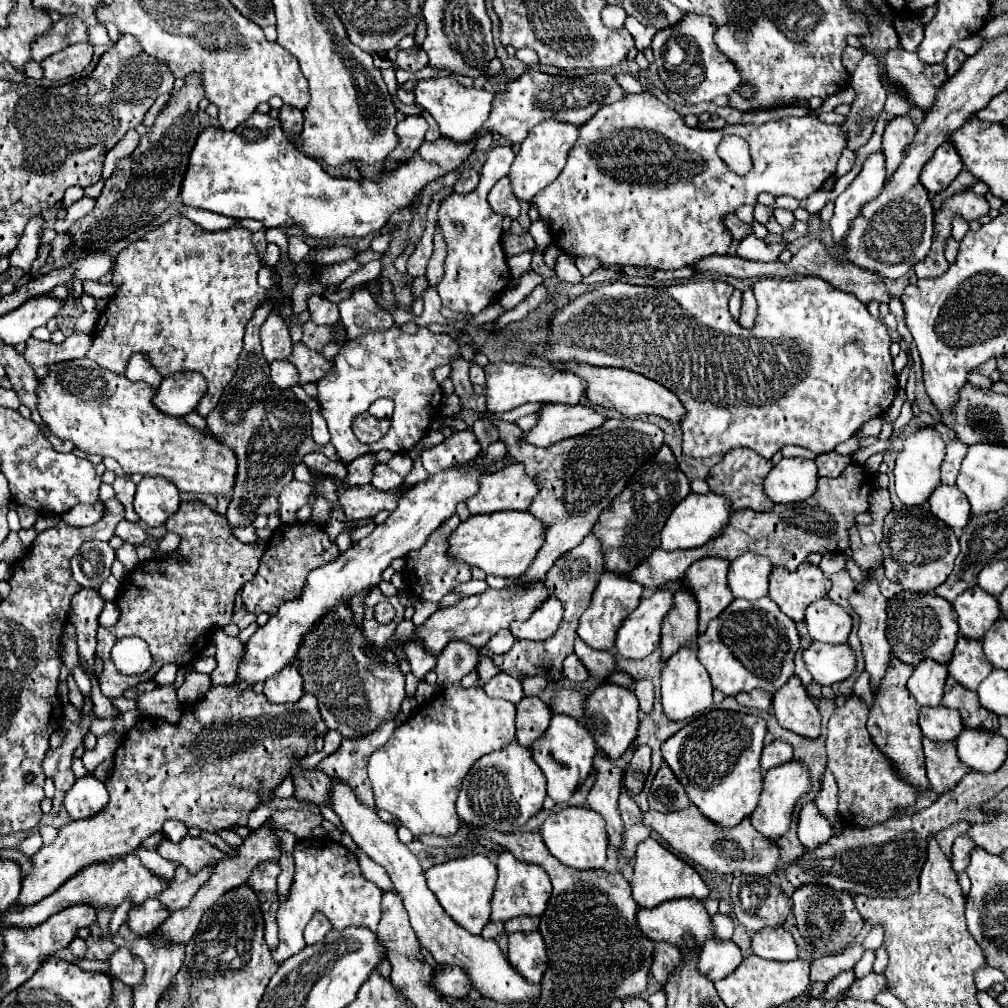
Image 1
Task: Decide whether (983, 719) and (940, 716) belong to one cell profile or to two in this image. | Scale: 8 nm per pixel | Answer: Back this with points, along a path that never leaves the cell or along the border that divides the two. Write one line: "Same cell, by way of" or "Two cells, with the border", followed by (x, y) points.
Two cells, with the border (941, 705), (946, 706), (946, 708), (953, 708), (954, 710), (957, 710), (957, 713), (960, 713), (961, 721), (962, 724), (965, 726), (965, 729)

